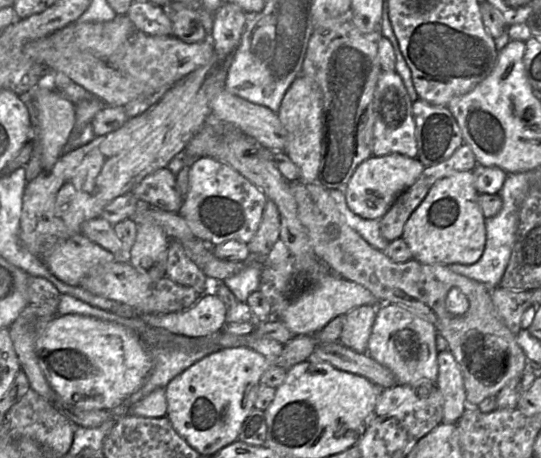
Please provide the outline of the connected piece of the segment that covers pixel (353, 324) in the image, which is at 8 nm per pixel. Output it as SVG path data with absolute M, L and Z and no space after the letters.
M361 305L344 315L339 342L357 353L367 353L368 340L376 316L376 306Z

